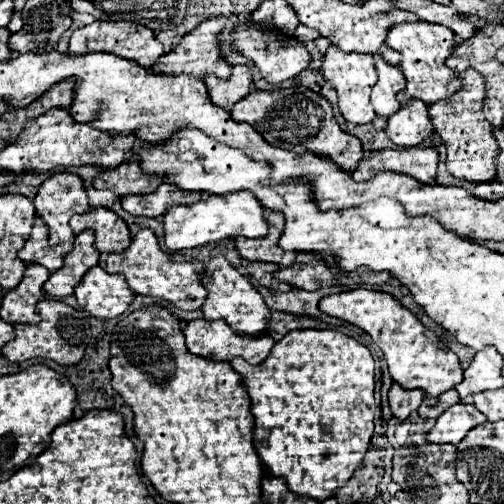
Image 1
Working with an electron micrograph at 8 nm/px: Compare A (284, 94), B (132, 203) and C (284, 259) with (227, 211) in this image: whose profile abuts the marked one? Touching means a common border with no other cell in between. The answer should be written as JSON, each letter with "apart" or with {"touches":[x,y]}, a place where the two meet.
{"A":"apart","B":{"touches":[181,204]},"C":{"touches":[252,238]}}

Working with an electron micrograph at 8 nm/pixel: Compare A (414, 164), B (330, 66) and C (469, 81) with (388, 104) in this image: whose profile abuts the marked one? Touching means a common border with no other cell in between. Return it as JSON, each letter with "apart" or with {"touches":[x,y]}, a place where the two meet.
{"A":"apart","B":{"touches":[373,85]},"C":"apart"}

